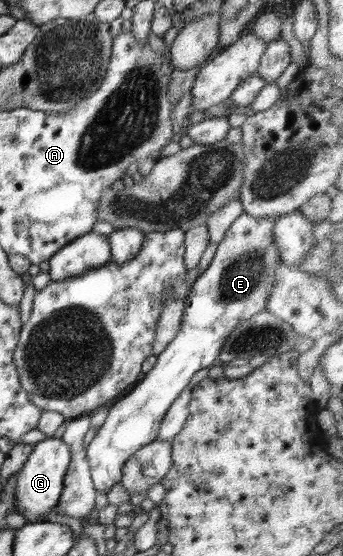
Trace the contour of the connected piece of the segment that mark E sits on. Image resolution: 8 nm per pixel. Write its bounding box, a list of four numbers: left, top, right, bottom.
[86,213,280,493]

